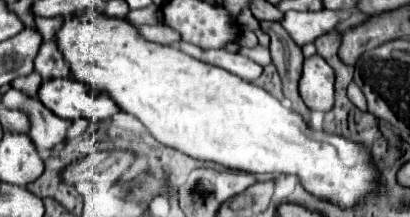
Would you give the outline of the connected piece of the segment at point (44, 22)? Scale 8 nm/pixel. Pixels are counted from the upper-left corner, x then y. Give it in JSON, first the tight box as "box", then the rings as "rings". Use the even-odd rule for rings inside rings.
{"box":[36,17,66,41],"rings":[[[36,17],[36,27],[38,27],[38,31],[42,33],[42,37],[46,41],[52,41],[54,35],[56,35],[56,31],[58,31],[58,27],[62,25],[62,19],[66,19],[66,17],[54,17],[54,19]]]}

